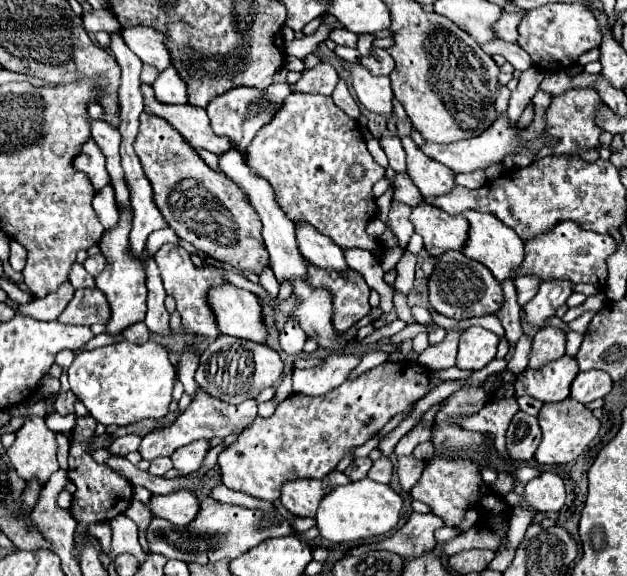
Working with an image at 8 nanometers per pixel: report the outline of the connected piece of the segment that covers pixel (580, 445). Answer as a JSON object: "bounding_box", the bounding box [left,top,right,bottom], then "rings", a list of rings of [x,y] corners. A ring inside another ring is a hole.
{"bounding_box":[535,398,601,464],"rings":[[[573,398],[557,402],[557,404],[543,404],[537,418],[541,424],[541,432],[543,432],[541,444],[535,450],[535,460],[539,464],[569,464],[569,462],[573,462],[587,448],[587,444],[597,436],[597,432],[601,428],[601,422],[593,416],[593,412]]]}

